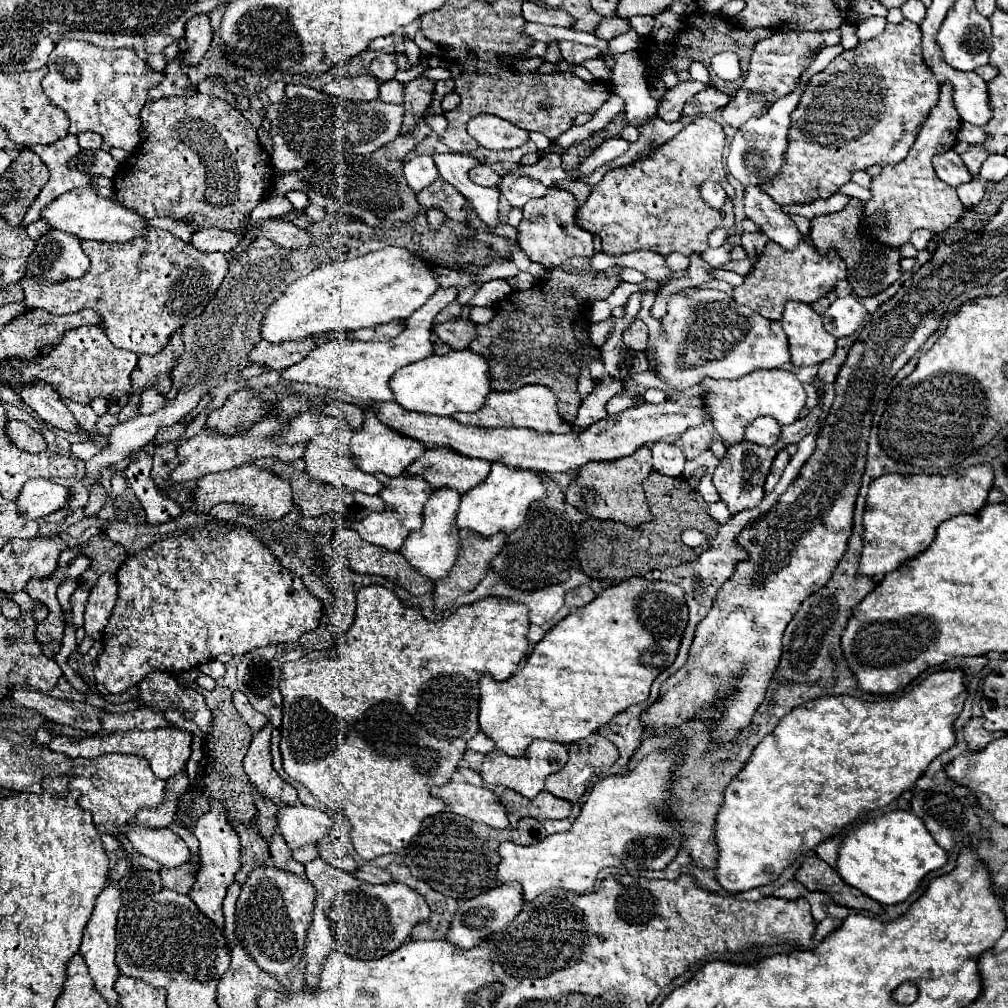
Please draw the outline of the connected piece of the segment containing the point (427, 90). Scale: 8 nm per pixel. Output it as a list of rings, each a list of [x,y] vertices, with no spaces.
[[[416,78],[408,84],[404,84],[404,110],[406,110],[406,114],[404,114],[402,132],[414,128],[420,114],[430,106],[434,84],[436,82],[430,78]]]

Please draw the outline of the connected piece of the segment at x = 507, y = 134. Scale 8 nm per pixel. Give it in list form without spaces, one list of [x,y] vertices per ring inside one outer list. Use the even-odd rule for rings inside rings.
[[[492,114],[472,118],[466,130],[480,146],[488,150],[510,150],[528,142],[528,130],[522,130],[516,124]]]

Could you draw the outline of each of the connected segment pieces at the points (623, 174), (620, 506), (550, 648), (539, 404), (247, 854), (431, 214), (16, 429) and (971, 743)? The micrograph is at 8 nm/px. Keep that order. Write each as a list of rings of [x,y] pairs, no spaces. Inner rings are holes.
[[[696,118],[680,134],[662,144],[656,154],[630,164],[628,168],[610,170],[600,184],[596,184],[586,198],[586,202],[576,212],[576,226],[598,236],[602,240],[602,250],[606,254],[626,254],[636,250],[652,250],[662,256],[680,252],[686,256],[702,254],[708,250],[708,234],[720,226],[720,210],[708,206],[700,196],[700,186],[708,180],[724,182],[724,158],[722,150],[726,144],[726,134],[718,122],[712,118]]]
[[[648,446],[640,448],[632,456],[624,456],[608,462],[588,462],[588,466],[582,466],[576,472],[572,486],[568,486],[568,490],[564,492],[566,502],[574,508],[584,506],[584,512],[592,518],[608,518],[628,526],[638,526],[652,518],[646,502],[646,494],[642,490],[644,478],[648,478],[648,474],[652,472],[650,462],[652,462],[652,454]],[[584,490],[592,490],[596,494],[596,502],[592,506],[584,504]]]
[[[628,578],[628,580],[624,580],[624,582],[616,584],[616,586],[606,588],[594,602],[590,602],[584,608],[578,608],[576,612],[572,612],[564,620],[560,620],[554,628],[550,628],[546,632],[546,636],[534,646],[532,654],[522,662],[520,670],[514,676],[510,676],[504,682],[496,682],[490,676],[484,676],[480,680],[480,730],[496,742],[496,748],[504,750],[510,756],[524,754],[524,750],[530,746],[530,742],[538,740],[538,738],[540,740],[560,742],[560,744],[572,744],[572,742],[578,742],[582,738],[588,738],[600,726],[608,724],[616,714],[624,712],[626,708],[630,708],[634,704],[640,704],[640,702],[648,700],[650,686],[652,686],[654,678],[662,672],[662,664],[666,664],[666,668],[668,668],[674,662],[686,624],[688,624],[688,606],[686,606],[686,598],[684,598],[684,588],[682,586],[676,586],[676,584],[670,584],[670,582],[650,582],[646,578]]]
[[[530,384],[512,392],[492,392],[486,398],[486,404],[472,414],[458,412],[452,416],[460,424],[470,426],[484,426],[484,428],[498,428],[498,426],[514,426],[514,428],[532,428],[536,432],[556,432],[556,434],[568,434],[572,432],[570,424],[566,424],[556,410],[556,396],[550,388]]]
[[[238,824],[236,834],[240,838],[240,850],[242,850],[242,868],[236,874],[236,882],[242,886],[248,878],[248,874],[256,868],[256,866],[268,866],[270,864],[270,850],[266,840],[258,834],[258,830],[252,826],[244,826]]]
[[[428,210],[426,214],[428,214],[428,228],[434,230],[434,232],[440,230],[442,224],[444,224],[444,220],[446,220],[444,212],[442,212],[442,210]]]
[[[10,420],[6,424],[6,432],[20,450],[28,450],[28,452],[46,450],[46,438],[38,430],[34,430],[32,426],[28,426],[26,422]]]
[[[972,718],[966,728],[964,728],[964,738],[968,742],[968,748],[972,752],[980,752],[984,750],[992,740],[1006,736],[1006,732],[988,732],[984,730],[984,718]]]

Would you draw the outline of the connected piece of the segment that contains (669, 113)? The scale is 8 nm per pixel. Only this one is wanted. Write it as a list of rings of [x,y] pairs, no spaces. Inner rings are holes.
[[[690,80],[690,82],[680,82],[676,88],[668,90],[662,98],[662,102],[658,104],[658,116],[662,116],[664,122],[674,122],[682,116],[682,106],[686,104],[686,100],[694,94],[698,94],[700,90],[704,90],[706,86],[702,82]]]

